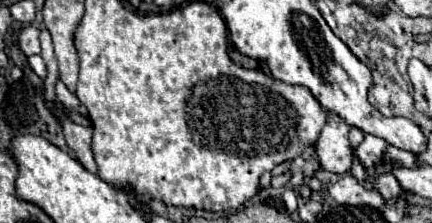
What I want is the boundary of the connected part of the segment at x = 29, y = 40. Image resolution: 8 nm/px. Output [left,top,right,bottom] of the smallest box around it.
[18,26,40,56]

